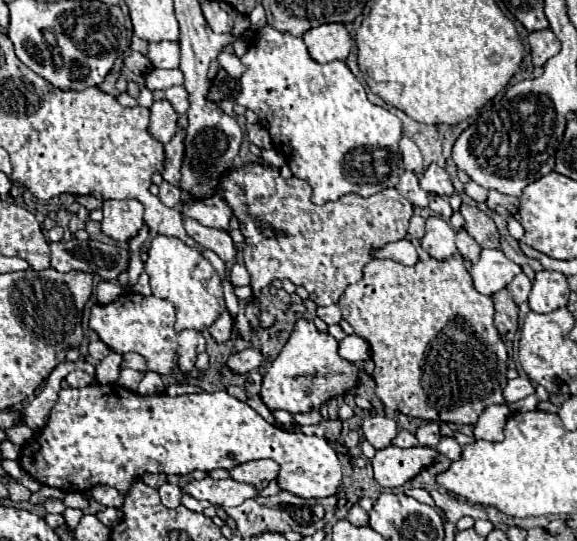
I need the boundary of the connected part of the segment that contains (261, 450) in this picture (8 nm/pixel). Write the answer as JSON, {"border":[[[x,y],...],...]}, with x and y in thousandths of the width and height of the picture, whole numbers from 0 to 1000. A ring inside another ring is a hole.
{"border":[[[154,710],[147,717],[109,717],[102,725],[102,739],[99,747],[92,750],[88,758],[88,769],[78,784],[75,795],[64,799],[61,813],[54,821],[47,821],[40,832],[36,832],[36,847],[33,847],[33,858],[43,872],[50,872],[64,891],[71,895],[81,895],[81,898],[95,898],[109,909],[147,909],[147,906],[158,906],[161,898],[168,895],[185,895],[185,898],[196,898],[203,902],[206,909],[220,909],[224,898],[244,884],[248,872],[262,872],[262,876],[276,876],[276,872],[286,872],[286,876],[331,876],[334,869],[352,869],[352,872],[366,872],[373,865],[407,865],[421,854],[432,854],[432,850],[445,850],[445,847],[466,847],[466,850],[477,850],[484,858],[484,876],[480,876],[480,895],[487,898],[487,906],[497,906],[511,917],[522,917],[522,921],[563,921],[563,917],[581,917],[588,906],[591,906],[591,884],[594,884],[594,872],[591,872],[591,854],[584,847],[584,835],[574,828],[574,821],[567,821],[563,810],[549,810],[549,806],[529,806],[525,799],[497,799],[497,795],[487,795],[466,780],[459,780],[435,750],[428,750],[425,743],[397,732],[390,721],[380,721],[380,725],[345,725],[345,728],[317,728],[317,732],[289,732],[289,728],[269,728],[269,732],[241,732],[227,721],[217,721],[203,710],[185,710],[185,713],[172,713],[172,710]]]}

